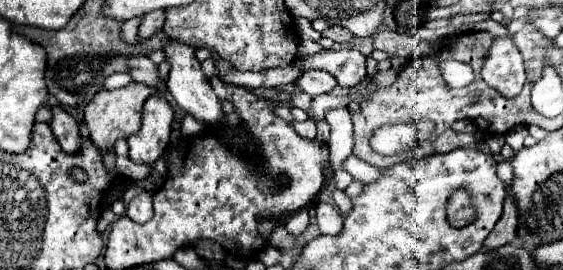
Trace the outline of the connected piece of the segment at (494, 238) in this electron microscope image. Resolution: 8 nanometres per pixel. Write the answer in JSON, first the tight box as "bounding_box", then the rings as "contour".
{"bounding_box":[483,192,517,250],"contour":[[[511,192],[505,198],[505,208],[503,208],[503,216],[501,220],[495,224],[495,228],[491,230],[491,234],[485,238],[483,246],[487,250],[495,250],[507,242],[513,242],[517,238],[517,206],[511,198]]]}

